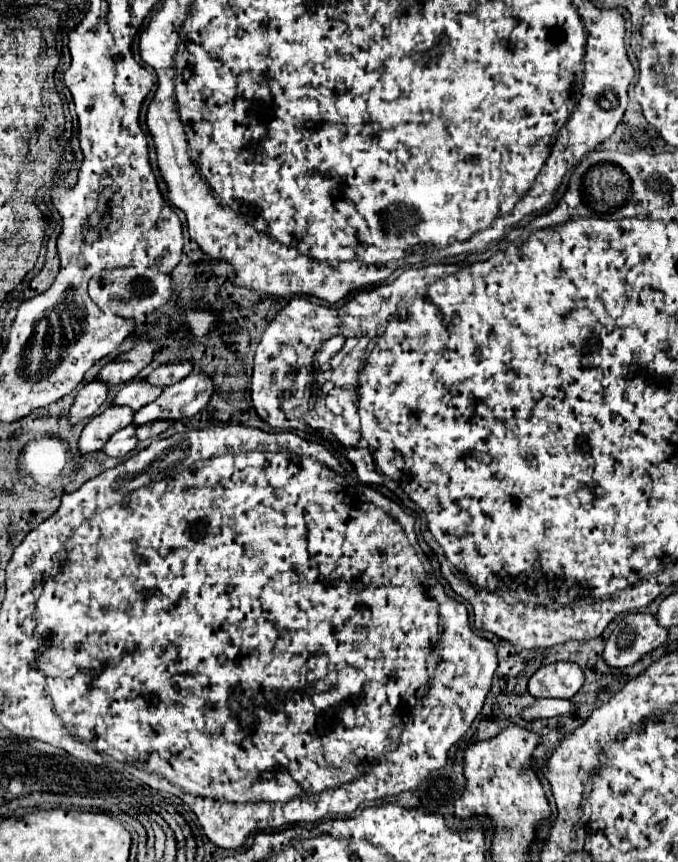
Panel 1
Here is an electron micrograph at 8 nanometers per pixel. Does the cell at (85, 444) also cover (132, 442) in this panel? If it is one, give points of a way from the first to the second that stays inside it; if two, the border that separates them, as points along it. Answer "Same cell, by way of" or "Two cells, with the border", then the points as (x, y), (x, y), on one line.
Two cells, with the border (102, 450), (106, 442), (115, 433), (133, 423)

